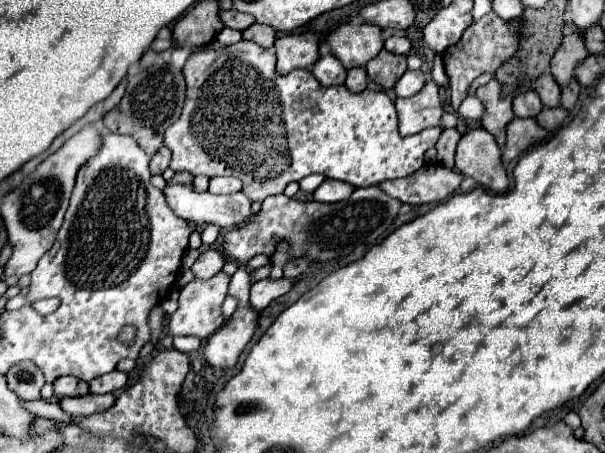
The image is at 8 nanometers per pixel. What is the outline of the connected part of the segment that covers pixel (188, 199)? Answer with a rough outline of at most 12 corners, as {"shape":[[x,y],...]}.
{"shape":[[167,183],[167,205],[197,225],[237,227],[251,201]]}

